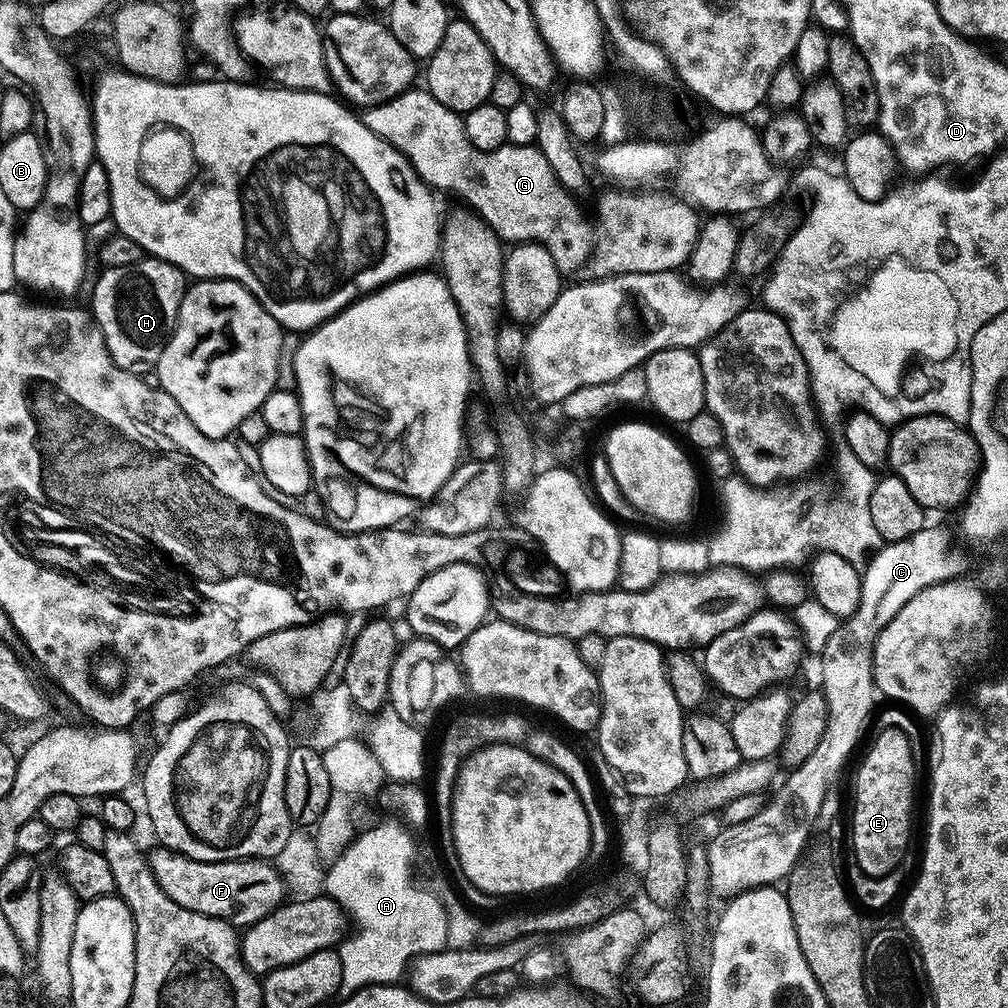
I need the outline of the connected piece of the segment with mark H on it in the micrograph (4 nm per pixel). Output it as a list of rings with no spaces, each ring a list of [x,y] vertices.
[[[143,258],[134,265],[105,267],[92,288],[90,311],[106,338],[108,353],[127,372],[144,374],[160,361],[186,291],[186,273],[170,262]]]

